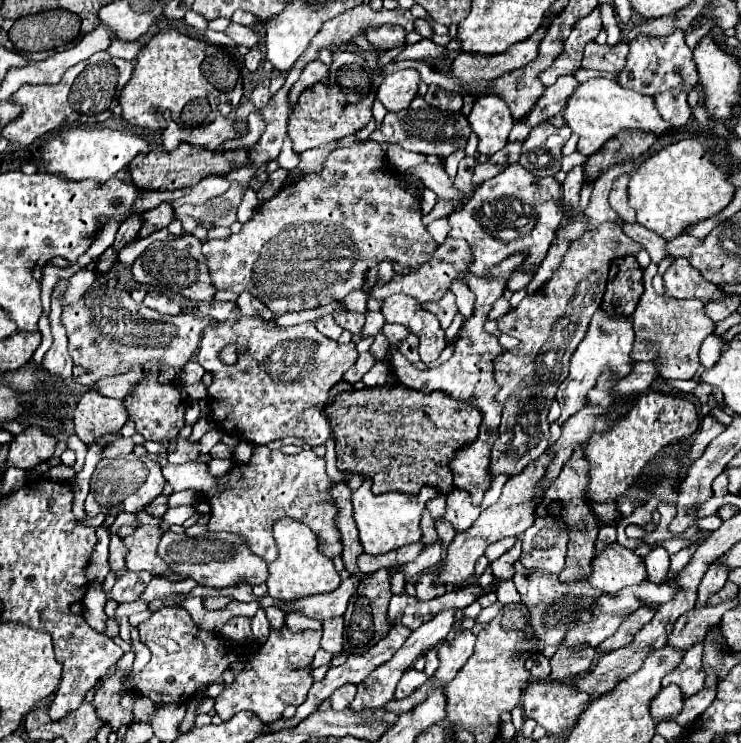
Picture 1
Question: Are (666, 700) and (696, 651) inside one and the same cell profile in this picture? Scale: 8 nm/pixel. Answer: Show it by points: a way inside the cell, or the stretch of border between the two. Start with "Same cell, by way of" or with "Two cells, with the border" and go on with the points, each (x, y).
Two cells, with the border (662, 686), (669, 686), (670, 684), (675, 684), (677, 687), (679, 687), (680, 694), (682, 694), (682, 698), (684, 700)

